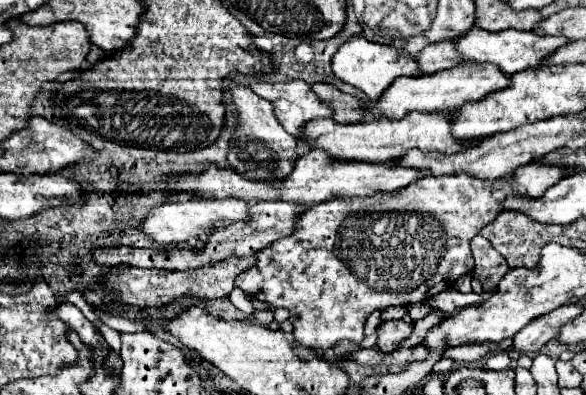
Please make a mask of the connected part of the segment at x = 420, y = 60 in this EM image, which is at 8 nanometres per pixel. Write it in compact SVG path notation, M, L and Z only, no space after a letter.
M441 41L441 43L427 45L415 61L421 73L435 73L435 71L455 67L457 63L461 63L461 57L451 41Z

